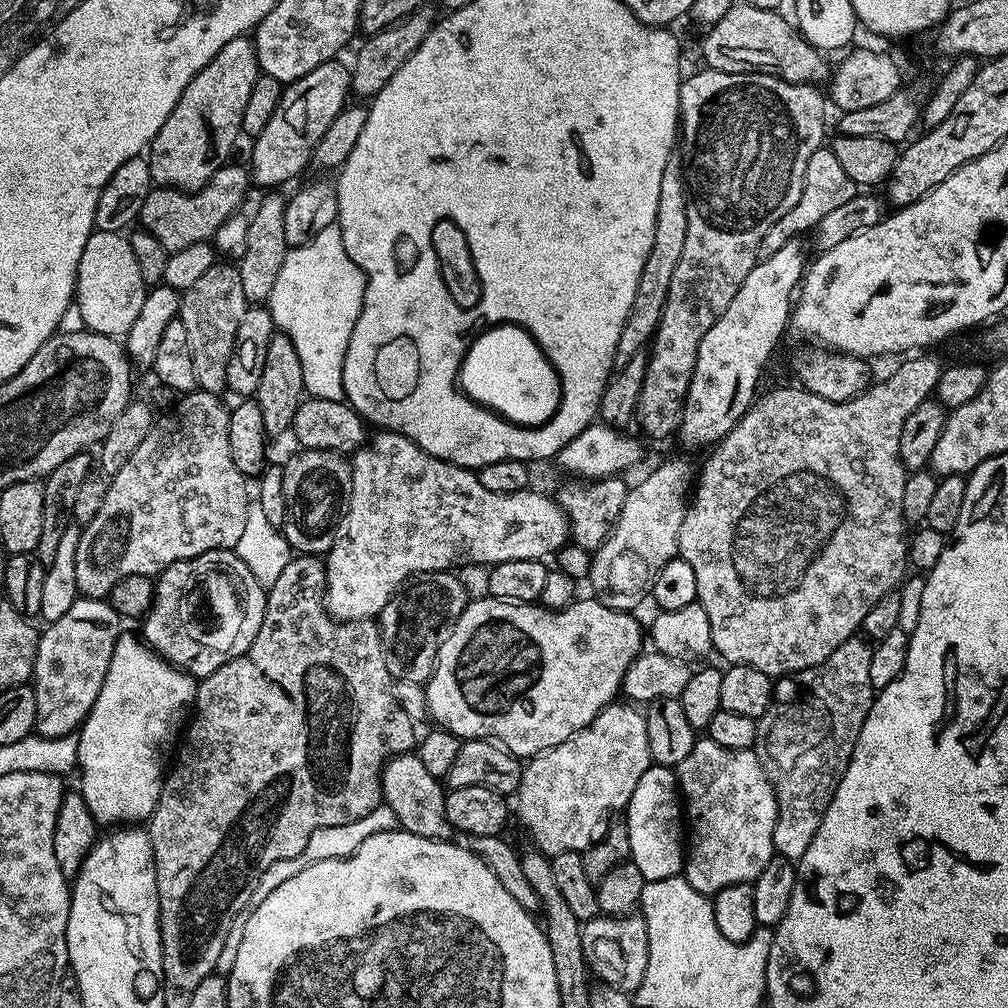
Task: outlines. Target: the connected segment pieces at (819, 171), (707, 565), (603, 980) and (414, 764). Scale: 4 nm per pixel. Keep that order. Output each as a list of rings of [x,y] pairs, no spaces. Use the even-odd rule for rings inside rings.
[[[821,146],[814,150],[814,154],[810,154],[810,162],[806,162],[802,198],[798,198],[798,202],[794,202],[794,207],[786,214],[782,214],[782,218],[778,218],[778,222],[774,222],[770,230],[766,230],[766,238],[762,238],[760,243],[759,255],[766,257],[782,250],[787,240],[797,239],[804,234],[800,232],[811,233],[816,225],[822,222],[822,218],[826,218],[826,214],[850,202],[850,198],[857,195],[858,185],[850,178],[850,174],[846,174],[846,170],[838,163],[838,158],[834,158],[831,147]]]
[[[920,354],[917,355],[920,356],[917,360],[906,361],[893,376],[888,376],[885,380],[877,379],[868,385],[865,392],[846,402],[830,402],[826,398],[818,398],[818,394],[808,392],[803,386],[776,388],[765,396],[763,393],[748,409],[748,413],[724,435],[723,440],[711,449],[712,457],[705,462],[701,472],[699,469],[698,483],[695,485],[690,507],[684,513],[676,551],[679,559],[690,562],[694,570],[694,578],[698,581],[696,598],[710,618],[715,655],[728,660],[724,662],[729,665],[754,666],[754,670],[762,670],[762,674],[773,678],[793,676],[795,672],[818,666],[826,662],[826,658],[830,658],[830,654],[834,654],[834,650],[838,650],[842,642],[853,639],[861,631],[866,613],[870,606],[874,606],[874,602],[878,602],[878,598],[901,587],[910,568],[906,532],[904,536],[906,521],[902,510],[902,494],[906,491],[908,477],[900,457],[902,426],[906,426],[906,418],[914,414],[914,409],[922,406],[922,402],[935,393],[942,371],[942,363],[940,364],[938,357],[924,355],[928,354]]]
[[[633,914],[630,916],[595,916],[593,920],[583,921],[582,924],[582,950],[586,954],[586,962],[589,969],[594,973],[601,985],[617,988],[629,994],[635,993],[636,988],[642,982],[646,974],[646,962],[648,961],[648,951],[650,942],[648,941],[648,931],[643,915]]]
[[[405,754],[392,757],[380,775],[380,785],[383,803],[390,806],[395,823],[403,831],[431,840],[453,839],[454,829],[446,818],[444,805],[445,785],[437,777],[432,776],[430,770],[426,770],[426,766],[422,766],[419,755]]]

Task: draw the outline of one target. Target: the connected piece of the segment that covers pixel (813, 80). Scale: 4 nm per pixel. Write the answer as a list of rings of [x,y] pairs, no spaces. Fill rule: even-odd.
[[[747,2],[733,3],[726,18],[718,18],[715,26],[704,36],[704,64],[723,72],[767,72],[781,76],[791,84],[819,85],[830,76],[830,64],[824,61],[825,53],[809,44],[788,20],[776,10],[762,10]]]

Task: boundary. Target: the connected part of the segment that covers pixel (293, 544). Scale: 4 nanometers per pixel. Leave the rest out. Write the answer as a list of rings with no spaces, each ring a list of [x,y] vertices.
[[[305,448],[297,453],[283,465],[286,518],[282,531],[293,553],[327,554],[350,506],[352,465],[338,452]]]

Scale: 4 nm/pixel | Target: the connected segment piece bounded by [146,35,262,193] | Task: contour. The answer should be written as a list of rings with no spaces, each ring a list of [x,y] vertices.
[[[247,35],[234,38],[210,58],[208,65],[182,90],[178,106],[170,110],[170,118],[162,122],[162,130],[152,139],[146,152],[150,174],[157,185],[181,188],[194,193],[204,188],[210,178],[229,163],[236,139],[241,139],[242,114],[250,90],[261,76],[260,62],[256,57],[256,45]]]

